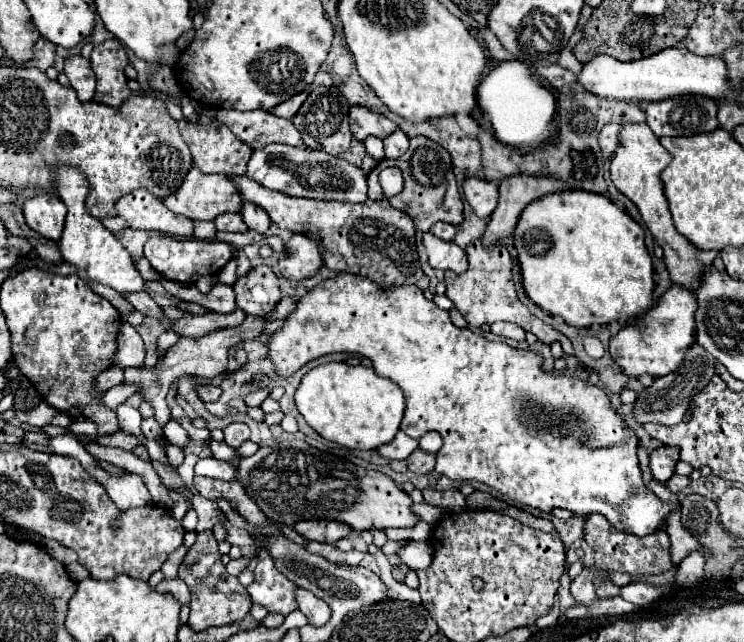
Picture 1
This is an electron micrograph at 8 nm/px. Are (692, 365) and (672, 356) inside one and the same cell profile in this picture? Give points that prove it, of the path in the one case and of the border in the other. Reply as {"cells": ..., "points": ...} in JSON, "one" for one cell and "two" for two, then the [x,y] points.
{"cells":"two","points":[[656,379],[674,373],[682,364],[686,351],[695,342]]}

